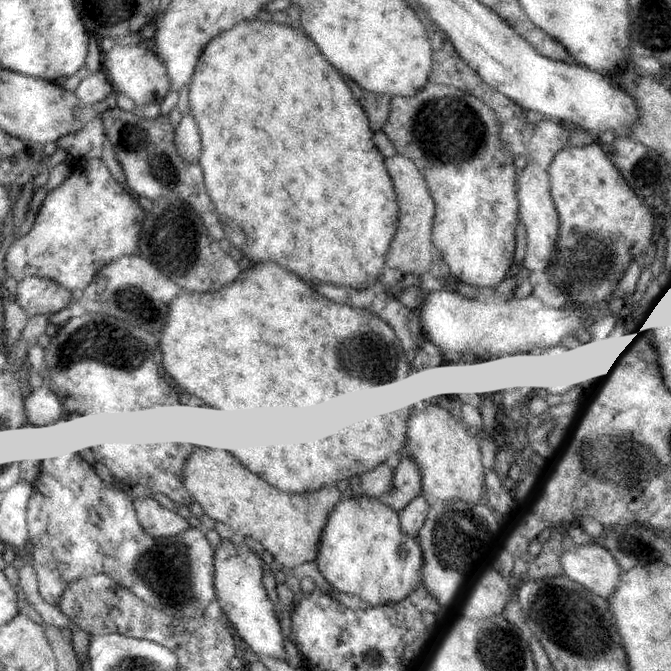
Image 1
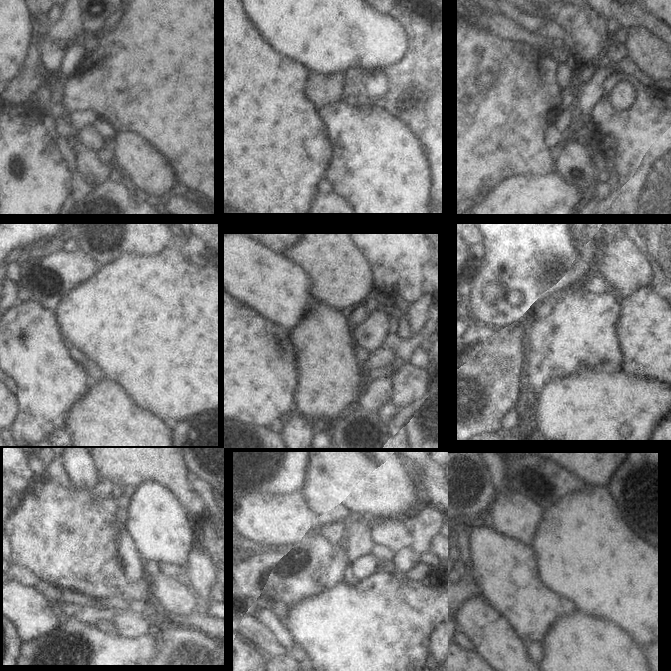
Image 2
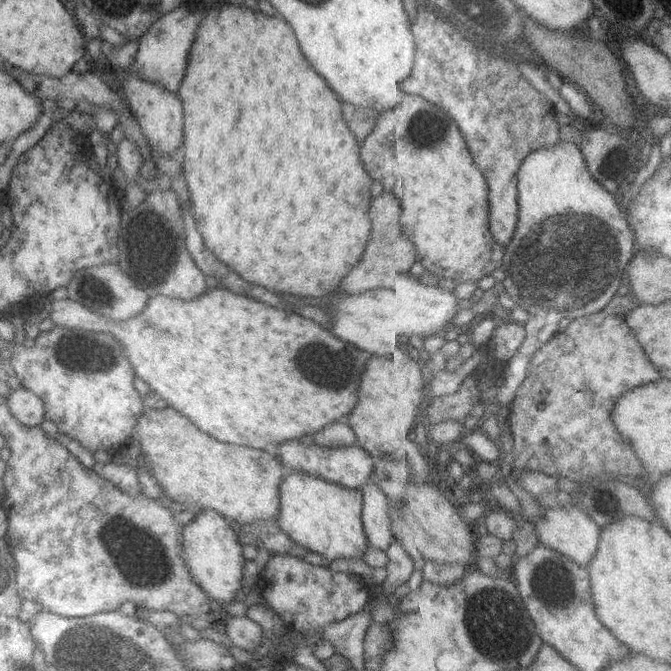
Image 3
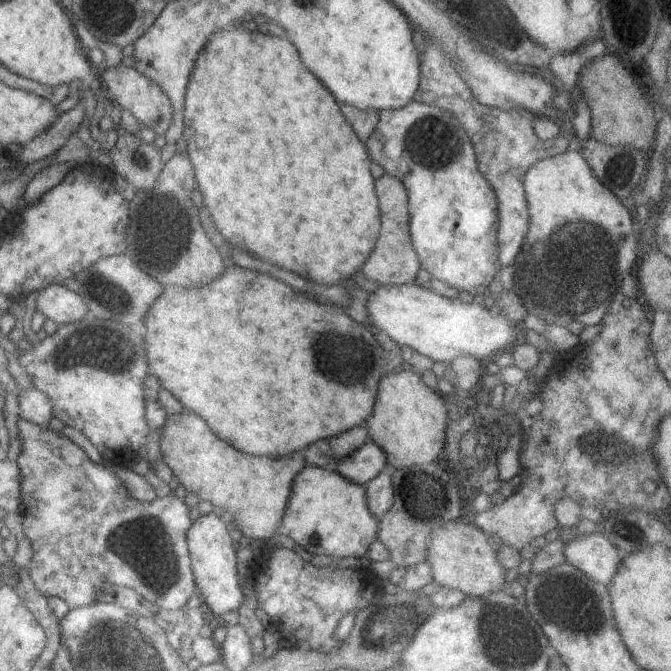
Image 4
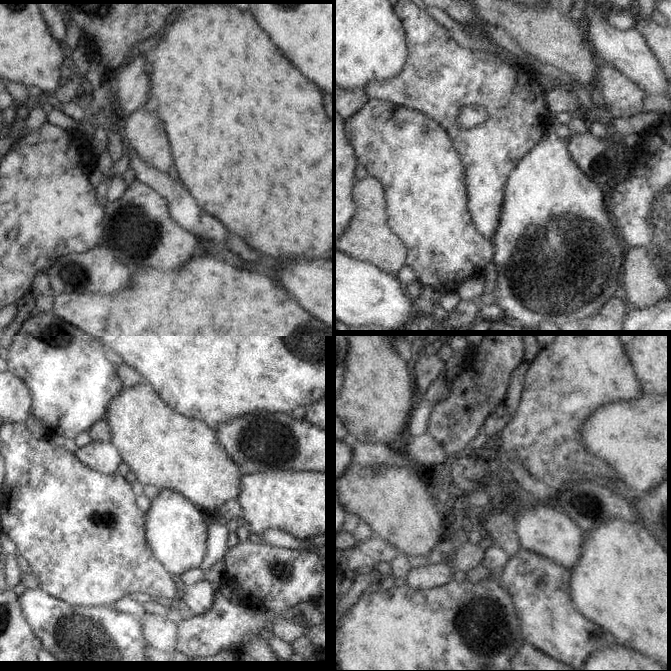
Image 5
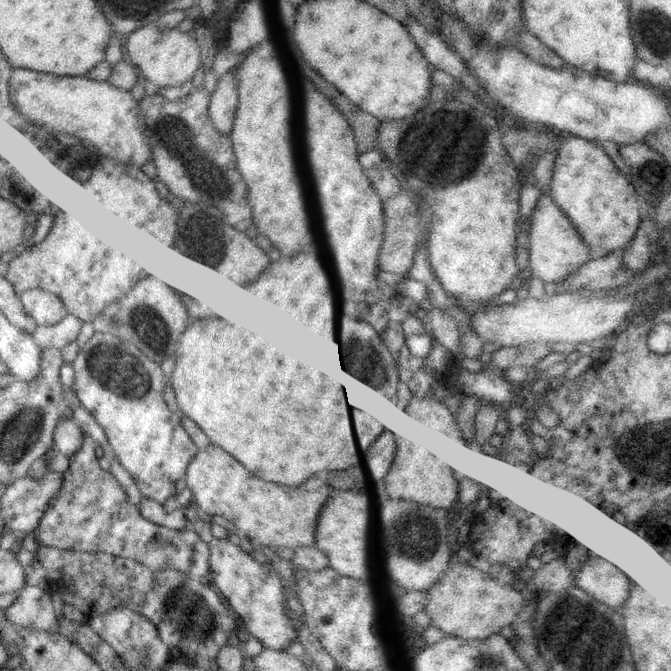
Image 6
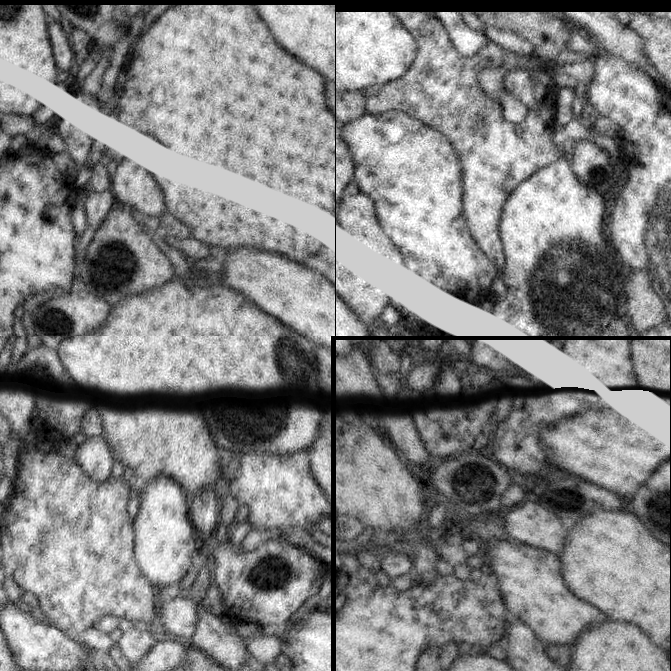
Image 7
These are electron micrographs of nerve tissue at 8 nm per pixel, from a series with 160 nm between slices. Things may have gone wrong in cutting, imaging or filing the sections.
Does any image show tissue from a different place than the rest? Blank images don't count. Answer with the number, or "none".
none

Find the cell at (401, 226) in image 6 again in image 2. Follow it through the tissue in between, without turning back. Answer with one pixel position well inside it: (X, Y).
(339, 276)

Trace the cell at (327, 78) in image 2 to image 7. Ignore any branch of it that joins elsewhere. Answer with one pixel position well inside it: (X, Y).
(343, 106)

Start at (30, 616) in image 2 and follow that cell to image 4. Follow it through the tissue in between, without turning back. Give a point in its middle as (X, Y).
(122, 660)

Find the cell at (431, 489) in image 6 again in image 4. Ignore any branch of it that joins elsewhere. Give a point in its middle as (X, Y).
(408, 422)

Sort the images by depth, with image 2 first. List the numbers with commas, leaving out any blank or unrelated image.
2, 7, 5, 3, 4, 1, 6

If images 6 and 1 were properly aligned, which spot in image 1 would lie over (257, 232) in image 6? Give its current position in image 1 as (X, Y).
(233, 251)

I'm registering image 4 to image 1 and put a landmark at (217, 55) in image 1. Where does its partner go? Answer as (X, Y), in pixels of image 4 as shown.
(217, 71)

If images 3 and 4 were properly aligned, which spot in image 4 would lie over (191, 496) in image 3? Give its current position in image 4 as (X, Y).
(184, 494)

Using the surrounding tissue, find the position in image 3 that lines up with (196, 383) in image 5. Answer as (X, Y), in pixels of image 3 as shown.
(209, 400)

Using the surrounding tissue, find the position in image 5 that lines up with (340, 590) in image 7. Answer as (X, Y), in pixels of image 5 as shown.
(344, 585)

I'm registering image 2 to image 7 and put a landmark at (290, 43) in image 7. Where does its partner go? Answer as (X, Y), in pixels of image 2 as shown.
(280, 42)

